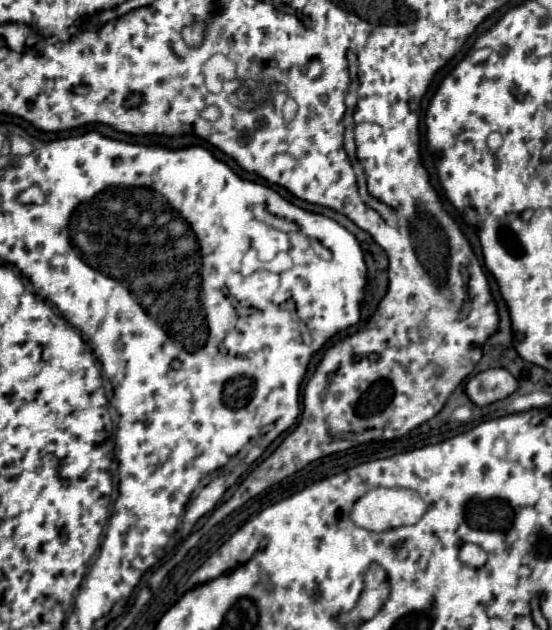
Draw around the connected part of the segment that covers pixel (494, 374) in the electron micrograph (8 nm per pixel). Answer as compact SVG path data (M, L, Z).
M486 369L474 375L468 385L466 393L474 405L488 405L498 399L512 395L518 389L518 381L512 377L508 369Z

